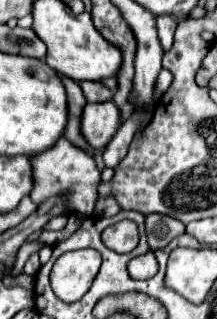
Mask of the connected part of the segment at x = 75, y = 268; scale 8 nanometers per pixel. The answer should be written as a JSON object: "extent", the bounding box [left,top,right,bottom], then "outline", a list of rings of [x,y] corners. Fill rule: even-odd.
{"extent":[50,249,102,303],"outline":[[[78,249],[60,255],[50,273],[52,291],[66,303],[78,301],[92,287],[100,265],[102,257],[96,249]]]}

